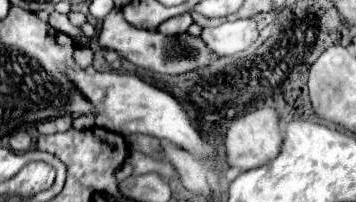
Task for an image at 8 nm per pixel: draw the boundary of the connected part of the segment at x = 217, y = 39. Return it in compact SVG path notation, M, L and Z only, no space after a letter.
M253 20L223 22L215 28L203 28L201 40L217 56L229 56L245 50L257 38L257 24Z

